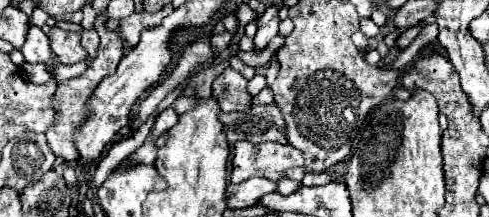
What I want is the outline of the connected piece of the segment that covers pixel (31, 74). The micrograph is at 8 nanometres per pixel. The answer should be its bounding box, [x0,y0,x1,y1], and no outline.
[21,62,53,85]

